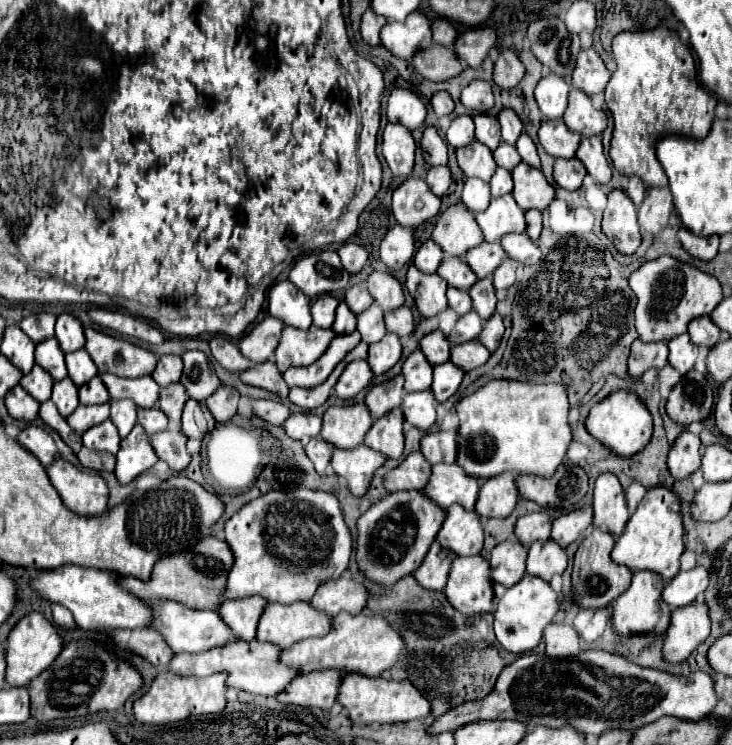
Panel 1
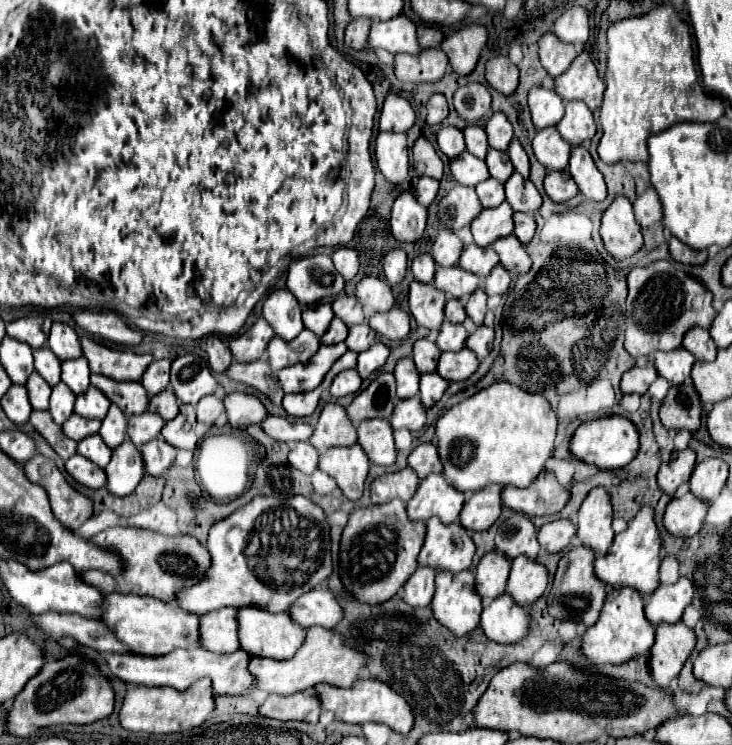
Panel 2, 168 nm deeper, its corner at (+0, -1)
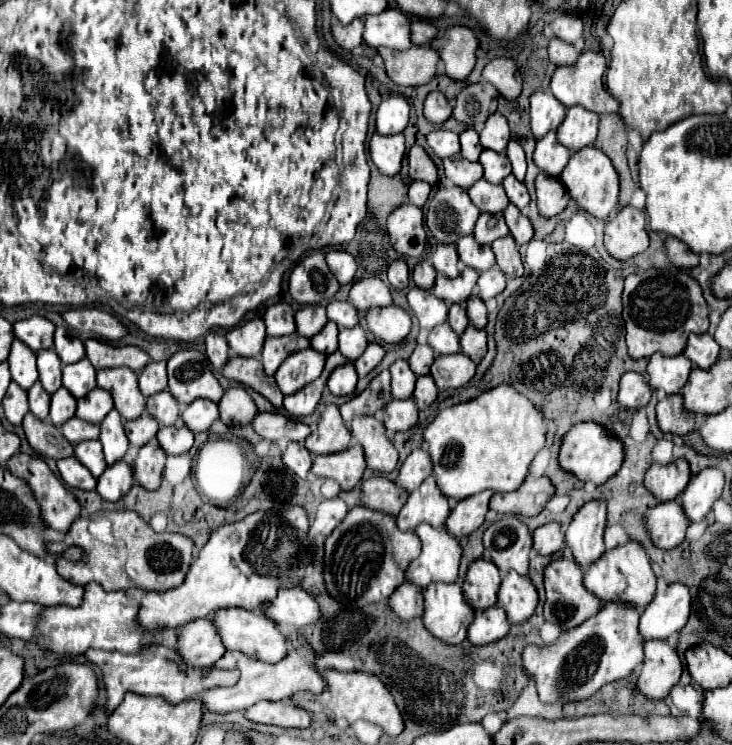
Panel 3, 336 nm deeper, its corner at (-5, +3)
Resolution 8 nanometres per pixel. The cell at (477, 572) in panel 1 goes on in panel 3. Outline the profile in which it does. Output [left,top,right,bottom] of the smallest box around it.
[424,583,474,645]

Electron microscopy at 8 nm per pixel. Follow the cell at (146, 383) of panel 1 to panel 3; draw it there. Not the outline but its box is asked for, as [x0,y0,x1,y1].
[96,369,146,419]

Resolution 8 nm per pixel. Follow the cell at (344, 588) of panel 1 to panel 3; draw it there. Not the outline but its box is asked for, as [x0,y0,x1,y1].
[264,587,318,627]

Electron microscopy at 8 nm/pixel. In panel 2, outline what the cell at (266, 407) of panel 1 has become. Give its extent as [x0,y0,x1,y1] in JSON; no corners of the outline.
[223,393,269,429]

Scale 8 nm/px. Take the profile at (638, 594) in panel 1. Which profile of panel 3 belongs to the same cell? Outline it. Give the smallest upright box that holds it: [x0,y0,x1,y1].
[522,605,644,705]

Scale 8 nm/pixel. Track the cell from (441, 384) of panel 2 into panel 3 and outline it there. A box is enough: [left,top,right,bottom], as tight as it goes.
[412,375,438,409]

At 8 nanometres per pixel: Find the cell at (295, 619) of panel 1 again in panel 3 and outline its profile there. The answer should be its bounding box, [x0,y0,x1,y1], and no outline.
[212,609,286,663]

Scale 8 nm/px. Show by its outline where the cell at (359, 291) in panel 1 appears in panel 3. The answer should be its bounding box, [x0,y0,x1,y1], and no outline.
[326,301,358,329]

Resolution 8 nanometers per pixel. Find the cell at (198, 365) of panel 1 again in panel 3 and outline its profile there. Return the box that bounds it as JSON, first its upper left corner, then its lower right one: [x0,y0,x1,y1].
[168,349,224,405]

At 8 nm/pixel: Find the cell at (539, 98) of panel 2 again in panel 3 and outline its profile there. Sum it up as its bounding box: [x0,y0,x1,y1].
[530,91,566,139]

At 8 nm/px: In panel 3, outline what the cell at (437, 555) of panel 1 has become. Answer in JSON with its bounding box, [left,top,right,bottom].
[388,581,422,619]

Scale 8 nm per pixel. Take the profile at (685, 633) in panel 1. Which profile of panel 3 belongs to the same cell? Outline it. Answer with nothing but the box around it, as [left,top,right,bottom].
[636,641,682,699]

